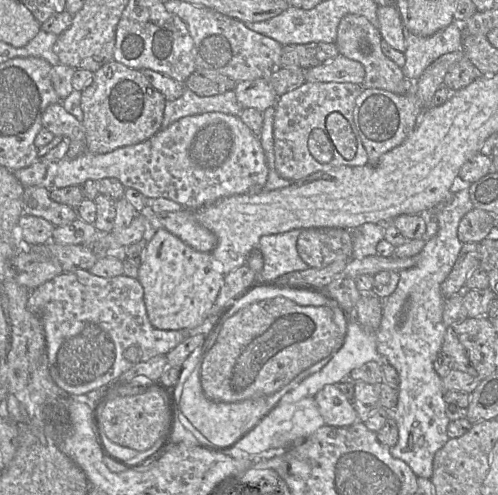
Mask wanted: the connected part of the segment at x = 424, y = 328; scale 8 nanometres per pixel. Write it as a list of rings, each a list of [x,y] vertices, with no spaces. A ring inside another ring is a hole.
[[[460,184],[460,185],[456,185],[456,187],[453,189],[453,193],[451,193],[450,197],[446,201],[444,201],[439,206],[435,207],[432,211],[430,211],[432,213],[435,213],[438,222],[438,231],[435,234],[435,236],[433,236],[431,239],[426,241],[422,251],[417,254],[417,262],[415,266],[399,272],[399,281],[396,289],[391,295],[389,295],[387,298],[385,298],[382,301],[381,323],[376,332],[377,352],[379,353],[380,357],[383,359],[383,362],[390,364],[397,371],[399,376],[398,402],[395,409],[391,412],[391,417],[394,418],[398,427],[398,442],[394,447],[389,449],[390,454],[392,455],[393,458],[405,462],[417,477],[426,478],[426,479],[431,479],[432,477],[433,458],[435,453],[439,449],[441,449],[449,439],[447,436],[447,427],[450,420],[446,416],[445,403],[443,399],[445,390],[443,388],[442,379],[436,374],[433,366],[436,356],[438,355],[439,352],[441,352],[443,338],[447,329],[447,327],[444,325],[442,320],[445,299],[441,295],[440,286],[451,272],[462,248],[462,243],[458,238],[459,223],[463,218],[463,216],[473,208],[474,205],[470,199],[470,194],[469,194],[469,185]]]

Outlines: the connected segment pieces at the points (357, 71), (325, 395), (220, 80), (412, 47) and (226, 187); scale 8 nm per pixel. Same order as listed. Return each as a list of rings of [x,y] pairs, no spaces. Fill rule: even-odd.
[[[342,55],[305,72],[306,82],[336,82],[362,85],[365,79],[363,65]]]
[[[335,385],[324,386],[315,400],[327,426],[349,427],[358,421],[353,405]]]
[[[197,68],[184,82],[186,88],[200,97],[223,94],[234,90],[238,82],[216,71]]]
[[[455,20],[432,36],[420,37],[403,28],[406,51],[402,72],[405,78],[416,81],[424,70],[440,56],[462,51],[461,25]]]
[[[209,112],[183,117],[178,121],[172,123],[166,129],[161,129],[154,136],[144,142],[131,146],[120,147],[106,154],[92,154],[86,152],[75,159],[68,159],[65,157],[61,160],[53,162],[36,161],[29,167],[12,172],[14,176],[19,180],[19,182],[23,185],[23,187],[42,186],[49,189],[50,191],[53,189],[64,188],[74,185],[81,186],[87,180],[99,181],[104,178],[116,178],[122,183],[125,188],[136,189],[148,199],[165,198],[179,203],[183,206],[184,209],[199,210],[204,206],[209,205],[221,198],[230,197],[234,195],[259,194],[264,190],[268,178],[269,169],[266,162],[265,152],[263,150],[260,138],[257,134],[255,134],[249,127],[247,127],[238,116],[224,114],[221,112]]]

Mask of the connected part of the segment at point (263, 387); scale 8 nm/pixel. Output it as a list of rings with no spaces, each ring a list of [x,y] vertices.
[[[276,297],[253,303],[227,319],[201,367],[207,398],[233,403],[270,396],[297,375],[329,356],[337,343],[337,326],[330,309],[301,306]]]

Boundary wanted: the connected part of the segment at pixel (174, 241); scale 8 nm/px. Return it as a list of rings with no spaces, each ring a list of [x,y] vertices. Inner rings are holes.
[[[158,229],[147,243],[138,280],[144,289],[144,302],[151,324],[160,330],[199,330],[210,322],[213,308],[224,284],[224,274],[211,253],[196,251],[181,239]]]

